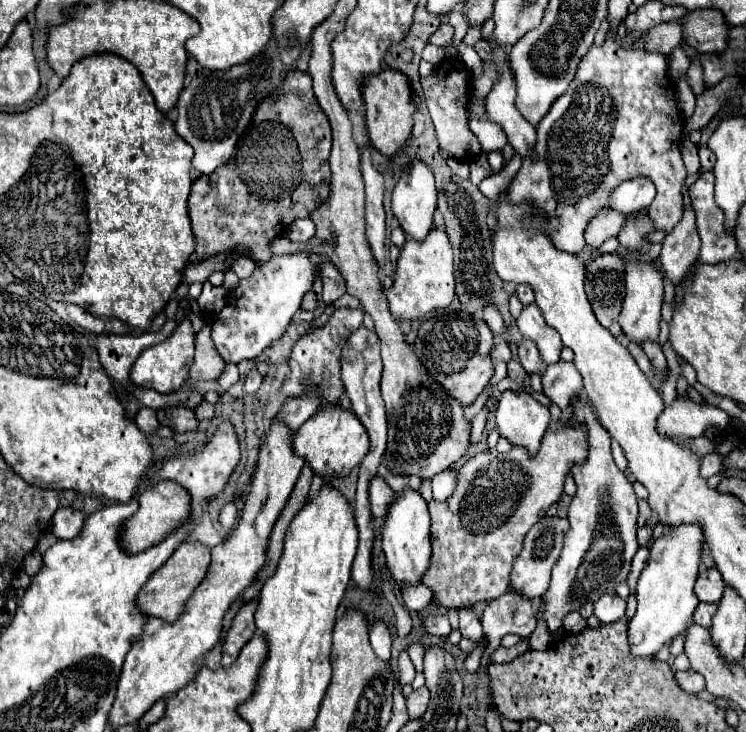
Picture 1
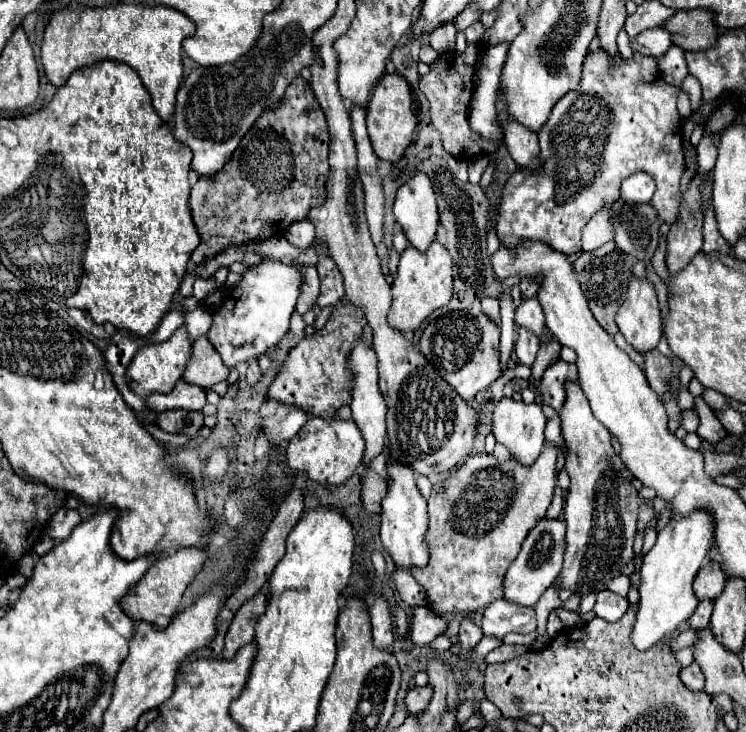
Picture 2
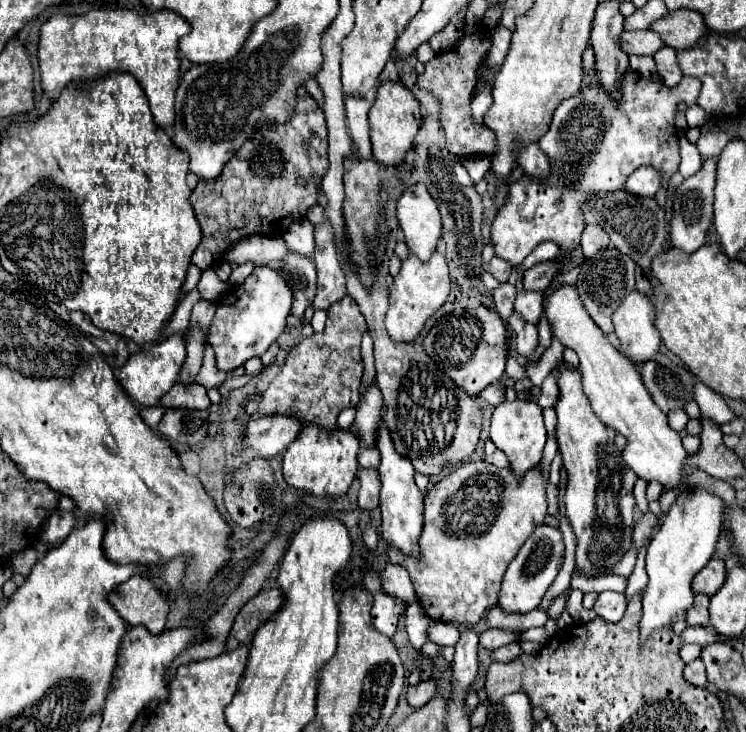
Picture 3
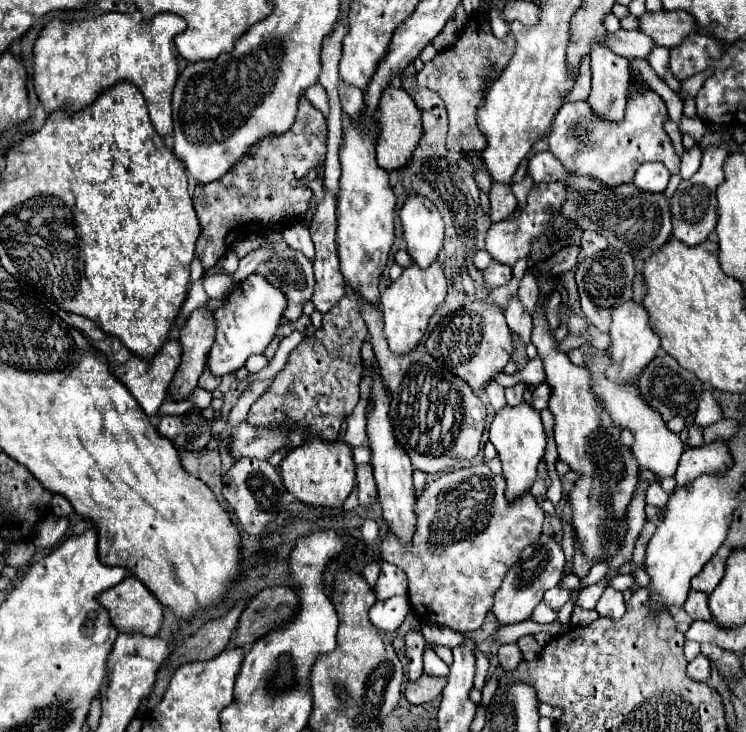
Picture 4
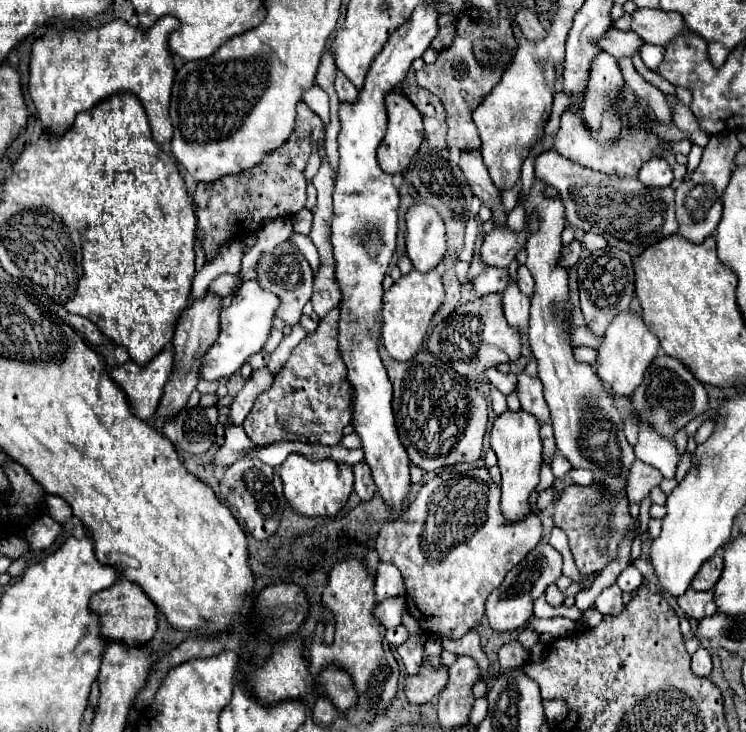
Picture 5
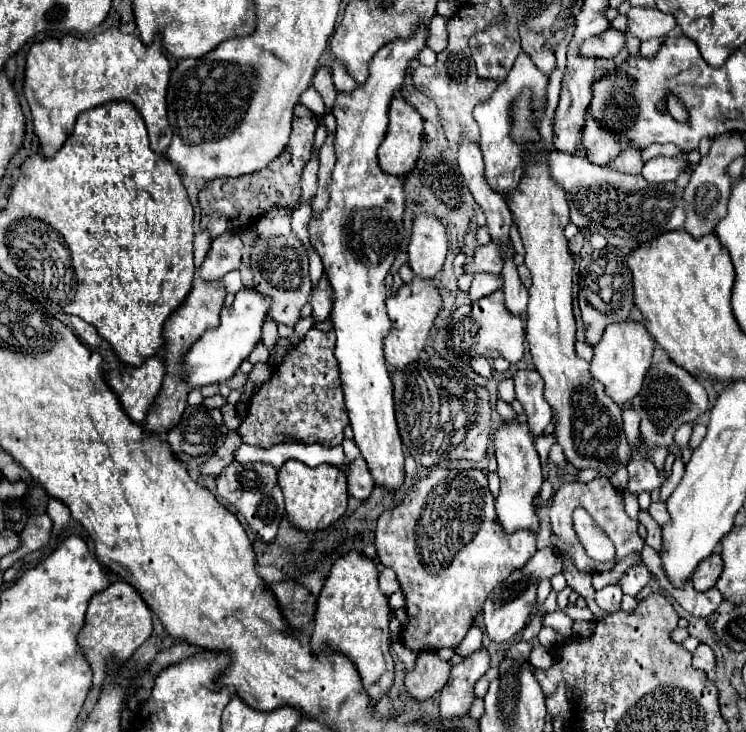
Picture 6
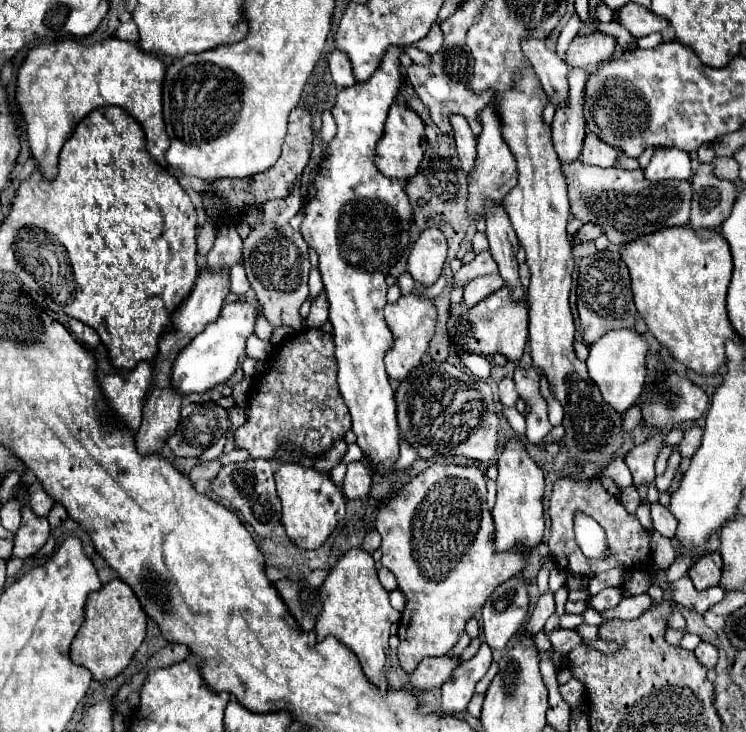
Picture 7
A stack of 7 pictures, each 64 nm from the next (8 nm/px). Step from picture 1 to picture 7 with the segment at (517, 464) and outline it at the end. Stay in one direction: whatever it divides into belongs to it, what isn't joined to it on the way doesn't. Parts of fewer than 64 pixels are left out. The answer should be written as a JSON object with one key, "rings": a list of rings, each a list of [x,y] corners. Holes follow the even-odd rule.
{"rings":[[[428,466],[380,508],[376,516],[376,530],[382,536],[384,554],[380,562],[398,578],[398,588],[406,596],[406,608],[398,626],[398,662],[408,674],[416,670],[416,664],[420,664],[422,658],[448,654],[464,634],[468,618],[484,606],[496,586],[520,574],[528,558],[520,550],[502,554],[494,552],[494,522],[486,506],[486,478],[476,466]]]}

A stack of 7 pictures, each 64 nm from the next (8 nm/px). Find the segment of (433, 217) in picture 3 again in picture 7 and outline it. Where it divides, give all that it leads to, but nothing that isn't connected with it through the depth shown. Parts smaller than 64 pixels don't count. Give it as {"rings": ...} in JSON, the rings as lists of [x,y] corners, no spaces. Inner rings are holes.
{"rings":[[[428,228],[420,234],[412,246],[408,258],[408,272],[420,286],[432,286],[442,274],[446,262],[446,240],[436,228]]]}

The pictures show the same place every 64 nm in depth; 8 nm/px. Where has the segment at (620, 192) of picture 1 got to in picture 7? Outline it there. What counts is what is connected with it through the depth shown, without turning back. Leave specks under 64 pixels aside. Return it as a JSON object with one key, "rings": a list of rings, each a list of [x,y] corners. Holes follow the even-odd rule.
{"rings":[[[664,146],[656,148],[644,176],[652,182],[660,180],[688,180],[690,178],[690,158],[684,150]]]}

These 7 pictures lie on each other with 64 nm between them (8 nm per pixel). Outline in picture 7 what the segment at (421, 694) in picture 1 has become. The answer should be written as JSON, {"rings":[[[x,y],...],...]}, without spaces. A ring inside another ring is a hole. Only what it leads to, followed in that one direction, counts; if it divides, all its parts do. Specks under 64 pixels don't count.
{"rings":[[[440,656],[440,658],[424,658],[418,668],[410,674],[410,684],[418,690],[432,690],[440,688],[454,668],[460,664],[460,658],[450,658],[450,656]]]}

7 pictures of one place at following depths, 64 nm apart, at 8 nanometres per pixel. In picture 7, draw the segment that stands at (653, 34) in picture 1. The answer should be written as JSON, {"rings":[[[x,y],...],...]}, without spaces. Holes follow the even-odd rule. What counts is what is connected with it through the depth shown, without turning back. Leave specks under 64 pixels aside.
{"rings":[[[594,32],[588,36],[576,36],[564,56],[564,62],[570,68],[592,68],[594,64],[600,64],[604,60],[610,60],[614,54],[616,38]]]}

